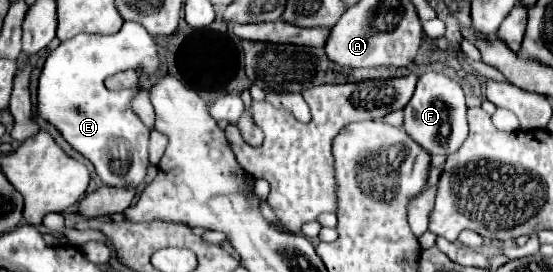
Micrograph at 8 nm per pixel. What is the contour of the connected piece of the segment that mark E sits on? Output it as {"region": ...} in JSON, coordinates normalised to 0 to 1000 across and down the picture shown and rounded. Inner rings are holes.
{"region":[[[226,81],[219,110],[204,132],[168,132],[168,125],[139,125],[136,140],[125,140],[99,176],[78,243],[78,265],[71,279],[71,324],[67,324],[67,419],[85,441],[92,463],[99,463],[118,522],[139,551],[150,581],[157,581],[168,610],[175,647],[186,662],[193,684],[212,684],[212,691],[248,691],[255,684],[262,640],[266,640],[266,537],[269,537],[269,478],[266,463],[251,441],[251,426],[237,397],[237,368],[251,346],[251,331],[269,324],[280,309],[284,279],[295,265],[295,221],[288,213],[284,162],[269,118],[248,81]],[[210,243],[237,243],[241,257],[255,265],[266,279],[266,301],[251,301],[241,324],[226,331],[193,331],[186,294],[204,272]]]}

